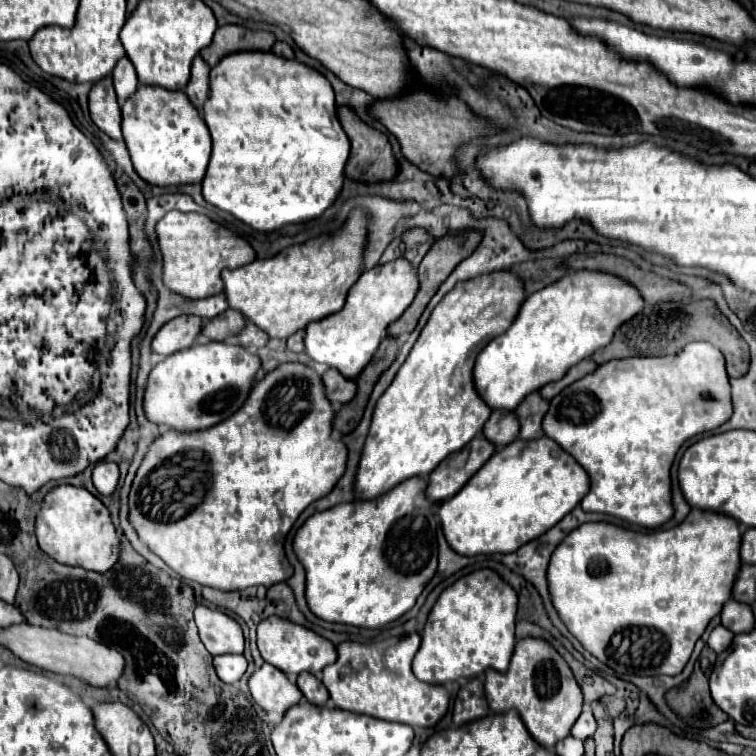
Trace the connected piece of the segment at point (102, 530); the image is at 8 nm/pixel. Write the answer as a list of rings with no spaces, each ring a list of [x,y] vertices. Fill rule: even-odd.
[[[58,485],[50,489],[36,513],[36,539],[40,549],[64,565],[88,571],[108,571],[118,559],[118,535],[114,531],[110,511],[84,487]]]

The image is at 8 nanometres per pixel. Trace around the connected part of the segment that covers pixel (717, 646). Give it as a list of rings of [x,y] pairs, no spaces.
[[[718,625],[718,627],[716,627],[712,633],[710,633],[708,647],[710,647],[710,649],[714,649],[716,653],[722,653],[722,651],[724,651],[724,649],[730,645],[732,637],[734,637],[734,633],[732,633],[732,631],[728,631],[726,627]]]

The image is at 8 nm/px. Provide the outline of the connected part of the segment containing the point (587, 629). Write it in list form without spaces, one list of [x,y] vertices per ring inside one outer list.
[[[692,509],[680,525],[676,525],[672,529],[656,531],[656,533],[636,533],[636,531],[630,531],[630,529],[624,529],[618,525],[610,525],[610,523],[580,525],[580,529],[574,529],[572,533],[568,533],[568,537],[564,537],[564,541],[556,547],[556,553],[552,553],[552,561],[548,565],[548,591],[552,593],[552,605],[558,613],[558,617],[562,619],[562,623],[566,625],[566,629],[580,641],[580,645],[590,655],[594,655],[598,661],[602,661],[616,673],[622,673],[622,675],[626,675],[626,673],[628,675],[678,675],[678,673],[682,673],[684,665],[688,663],[696,641],[702,637],[702,633],[706,631],[712,617],[716,617],[720,613],[722,605],[730,599],[734,577],[736,577],[738,569],[740,569],[738,523],[732,521],[730,517],[716,515],[712,511]]]

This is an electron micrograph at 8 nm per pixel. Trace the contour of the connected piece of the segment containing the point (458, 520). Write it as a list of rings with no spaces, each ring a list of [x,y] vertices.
[[[548,437],[534,439],[534,441],[520,441],[520,439],[516,439],[516,441],[512,441],[510,445],[498,449],[498,451],[484,463],[484,467],[480,469],[480,473],[476,473],[476,477],[472,477],[472,481],[468,481],[468,485],[464,485],[464,489],[460,489],[460,493],[456,493],[456,497],[450,497],[448,501],[444,501],[444,503],[438,507],[438,517],[440,517],[442,533],[444,533],[446,541],[448,541],[448,545],[450,545],[456,553],[460,553],[460,555],[464,555],[464,557],[494,555],[494,553],[512,553],[512,551],[516,551],[520,545],[524,545],[524,543],[540,537],[540,533],[546,533],[546,531],[548,531],[552,525],[556,525],[564,515],[568,515],[568,513],[582,501],[582,497],[588,493],[588,489],[590,489],[590,477],[588,477],[588,473],[586,473],[558,443],[554,443],[554,441],[548,439]]]

